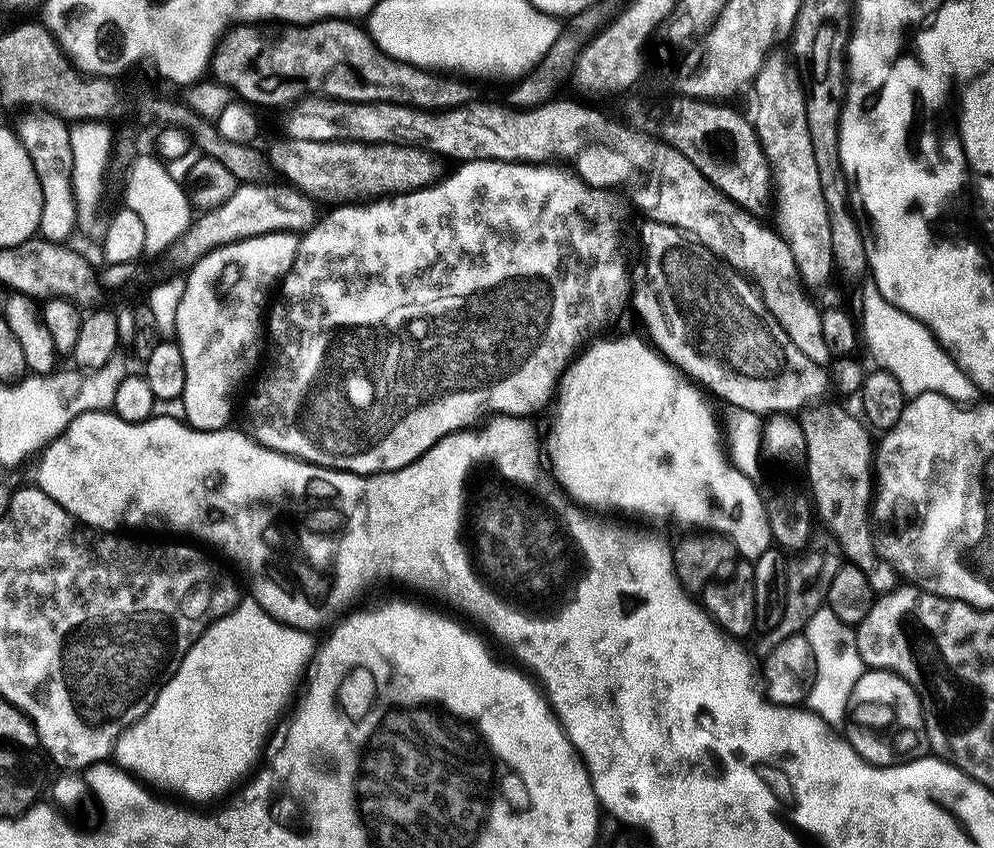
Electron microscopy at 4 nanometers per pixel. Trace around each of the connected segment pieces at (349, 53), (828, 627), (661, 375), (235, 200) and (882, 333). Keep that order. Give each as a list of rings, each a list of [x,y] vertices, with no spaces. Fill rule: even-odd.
[[[351,20],[260,27],[238,23],[220,36],[211,54],[210,72],[216,82],[232,88],[241,101],[253,106],[287,105],[303,94],[323,94],[335,100],[409,104],[412,108],[429,110],[456,108],[473,99],[468,85],[471,83],[452,74],[416,68],[394,59],[372,41],[359,23]]]
[[[825,606],[818,609],[814,618],[810,618],[802,634],[810,642],[816,667],[816,672],[812,676],[812,685],[808,691],[806,707],[809,712],[818,714],[818,718],[822,718],[830,725],[843,725],[848,714],[850,694],[854,686],[858,686],[858,678],[862,678],[866,670],[866,665],[862,662],[862,654],[858,654],[855,627],[838,618],[834,610]]]
[[[626,336],[622,340],[602,340],[598,344],[592,344],[589,343],[587,347],[583,349],[577,355],[576,359],[572,362],[572,364],[569,365],[567,371],[564,372],[564,375],[560,377],[558,381],[558,395],[555,397],[554,405],[556,404],[556,417],[552,420],[552,433],[549,434],[549,436],[546,436],[546,450],[548,453],[548,450],[550,454],[548,453],[548,460],[550,463],[550,471],[556,481],[557,484],[560,485],[561,488],[564,489],[565,493],[569,497],[572,497],[577,503],[586,505],[586,506],[592,506],[588,504],[614,504],[616,506],[622,506],[624,508],[630,508],[632,510],[636,510],[638,508],[642,508],[644,511],[649,512],[652,516],[672,516],[676,515],[678,519],[681,520],[684,524],[704,524],[708,520],[707,512],[711,510],[712,504],[714,507],[716,507],[716,528],[715,531],[717,533],[723,534],[728,537],[729,540],[732,541],[732,545],[736,547],[737,553],[745,561],[748,562],[755,562],[759,556],[761,556],[762,553],[767,548],[773,547],[774,541],[772,539],[772,531],[770,530],[770,522],[768,521],[768,509],[766,507],[766,500],[765,497],[762,495],[760,497],[760,492],[758,489],[756,489],[756,486],[758,486],[756,480],[751,480],[750,478],[746,478],[746,474],[742,474],[740,471],[736,469],[736,467],[730,463],[727,455],[726,455],[726,448],[725,445],[722,443],[722,438],[720,435],[720,438],[718,436],[718,430],[714,424],[714,416],[712,414],[711,408],[708,406],[707,400],[702,396],[704,395],[698,388],[693,381],[682,377],[682,373],[680,369],[676,368],[673,364],[669,364],[663,356],[660,355],[659,352],[656,351],[655,348],[652,347],[651,343],[645,342],[643,339],[642,341],[639,340],[636,336]]]
[[[241,183],[234,190],[234,194],[230,194],[226,202],[222,202],[222,206],[201,211],[191,221],[188,229],[167,248],[166,258],[169,266],[190,270],[203,256],[210,254],[215,248],[246,238],[265,236],[267,232],[299,233],[305,227],[304,212],[314,207],[312,197],[305,196],[300,189],[285,183],[282,183],[283,185],[268,183]]]
[[[865,284],[860,292],[860,300],[864,303],[862,334],[868,342],[868,352],[880,363],[877,365],[883,371],[898,378],[898,386],[902,386],[905,397],[937,392],[951,400],[975,401],[978,396],[976,383],[957,366],[954,358],[950,358],[950,354],[937,342],[932,331],[910,314],[898,310],[898,306],[886,302],[876,284]]]

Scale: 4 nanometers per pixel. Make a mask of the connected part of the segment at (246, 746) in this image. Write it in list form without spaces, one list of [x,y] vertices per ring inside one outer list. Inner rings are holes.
[[[241,599],[235,610],[215,620],[197,638],[150,710],[116,739],[115,763],[157,793],[173,792],[184,800],[193,800],[196,806],[226,795],[235,784],[243,785],[253,775],[256,756],[263,754],[272,727],[284,711],[289,711],[288,703],[292,695],[294,700],[300,679],[302,684],[313,663],[318,644],[312,639],[311,632],[279,624],[256,600]]]

